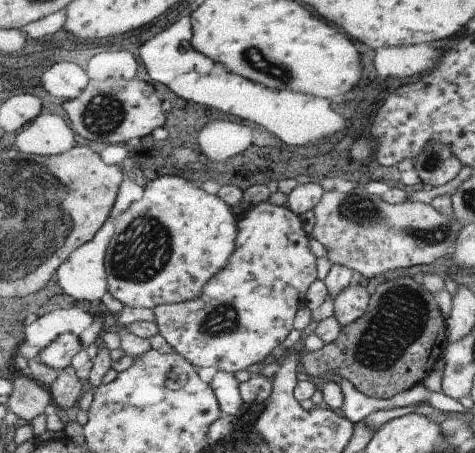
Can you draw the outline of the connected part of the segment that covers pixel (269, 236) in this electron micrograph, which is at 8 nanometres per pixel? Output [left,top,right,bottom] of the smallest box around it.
[154,201,317,371]

